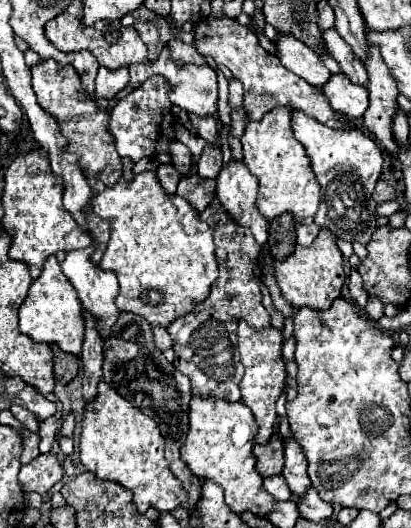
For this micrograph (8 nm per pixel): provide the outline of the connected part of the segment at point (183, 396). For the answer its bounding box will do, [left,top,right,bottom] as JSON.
[103,313,201,511]

